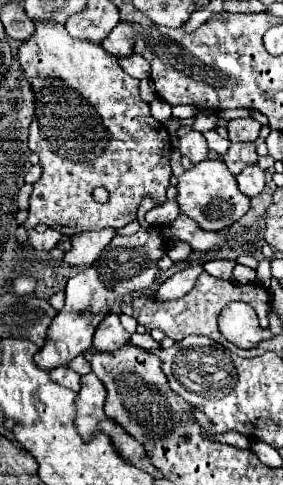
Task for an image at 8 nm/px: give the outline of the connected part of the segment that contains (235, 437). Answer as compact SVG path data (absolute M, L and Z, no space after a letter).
M225 431L225 433L219 433L219 435L213 435L213 439L221 441L221 443L229 443L233 447L251 447L251 439L245 437L243 433L239 433L239 431Z

